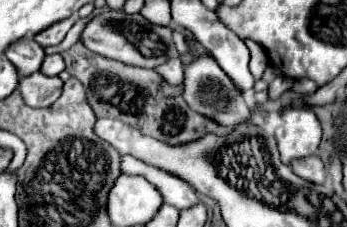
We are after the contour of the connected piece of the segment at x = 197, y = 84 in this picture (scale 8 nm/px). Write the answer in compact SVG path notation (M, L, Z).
M199 58L191 66L187 66L183 84L185 84L185 92L183 92L185 102L193 110L199 110L199 114L207 114L207 118L215 118L219 124L223 124L227 128L235 128L249 120L251 112L243 100L243 94L239 94L239 90L235 90L235 84L231 82L231 78L227 78L227 74L223 74L223 70L219 68L219 64L213 58Z

